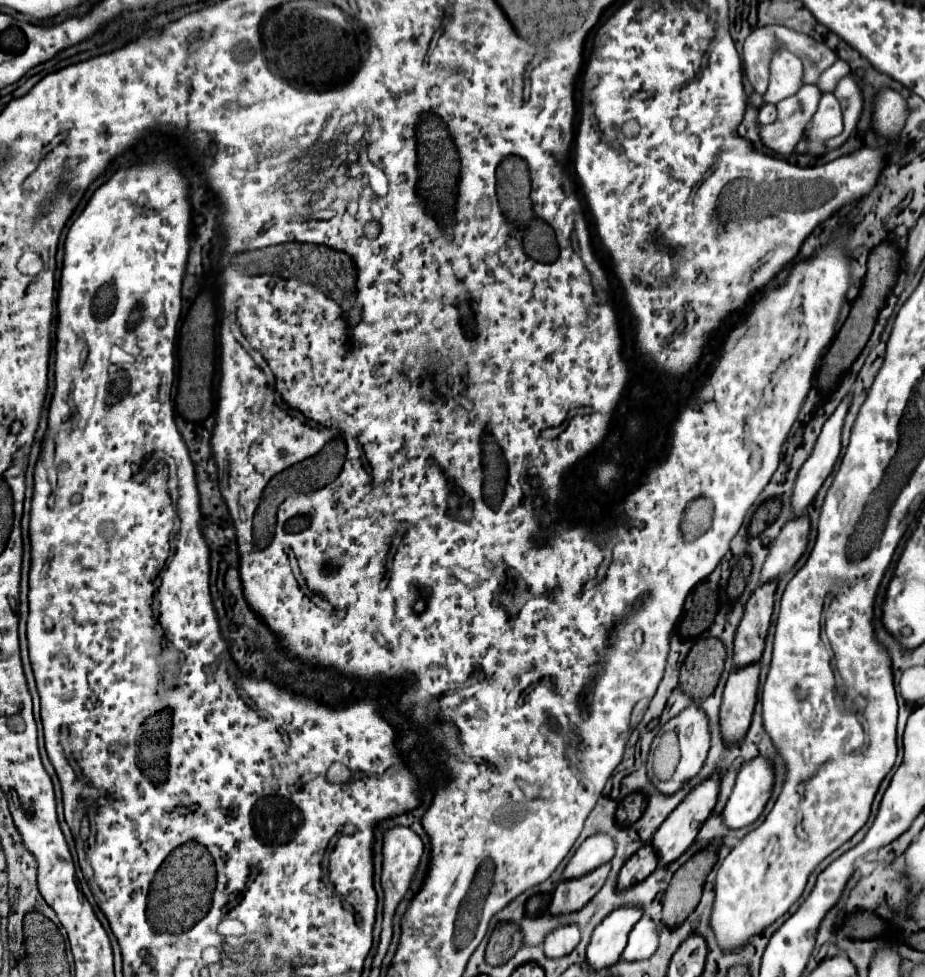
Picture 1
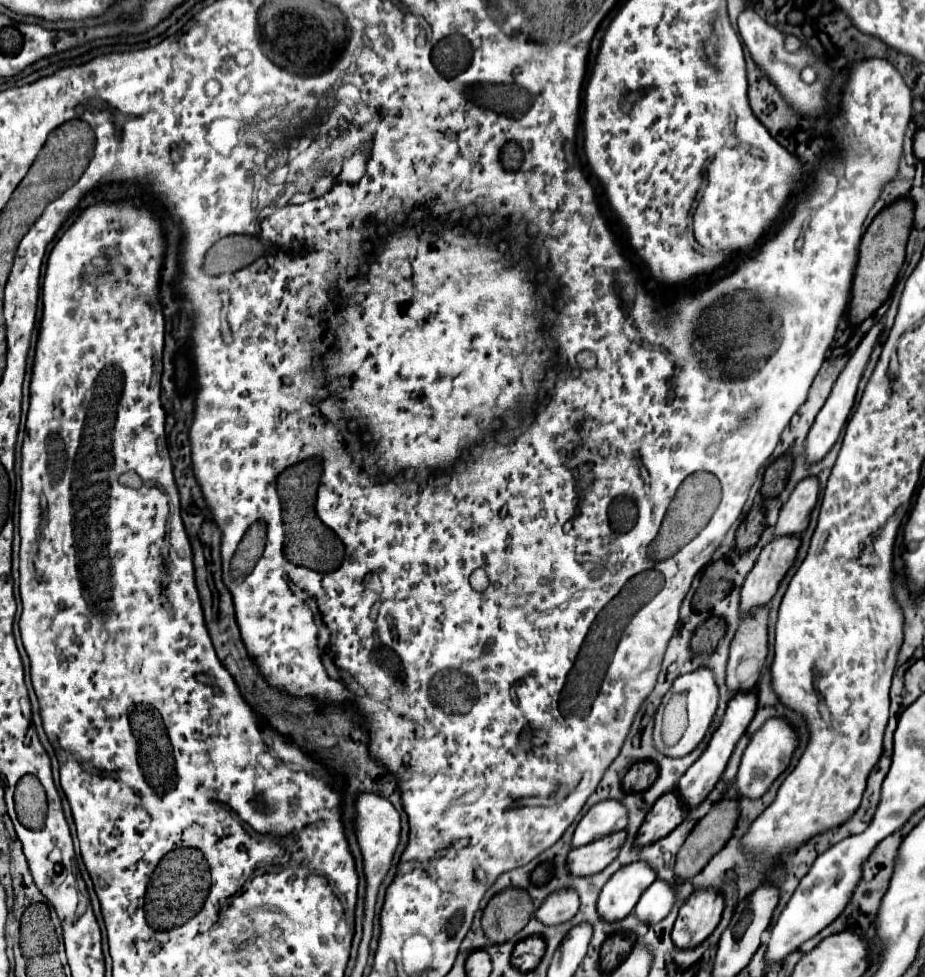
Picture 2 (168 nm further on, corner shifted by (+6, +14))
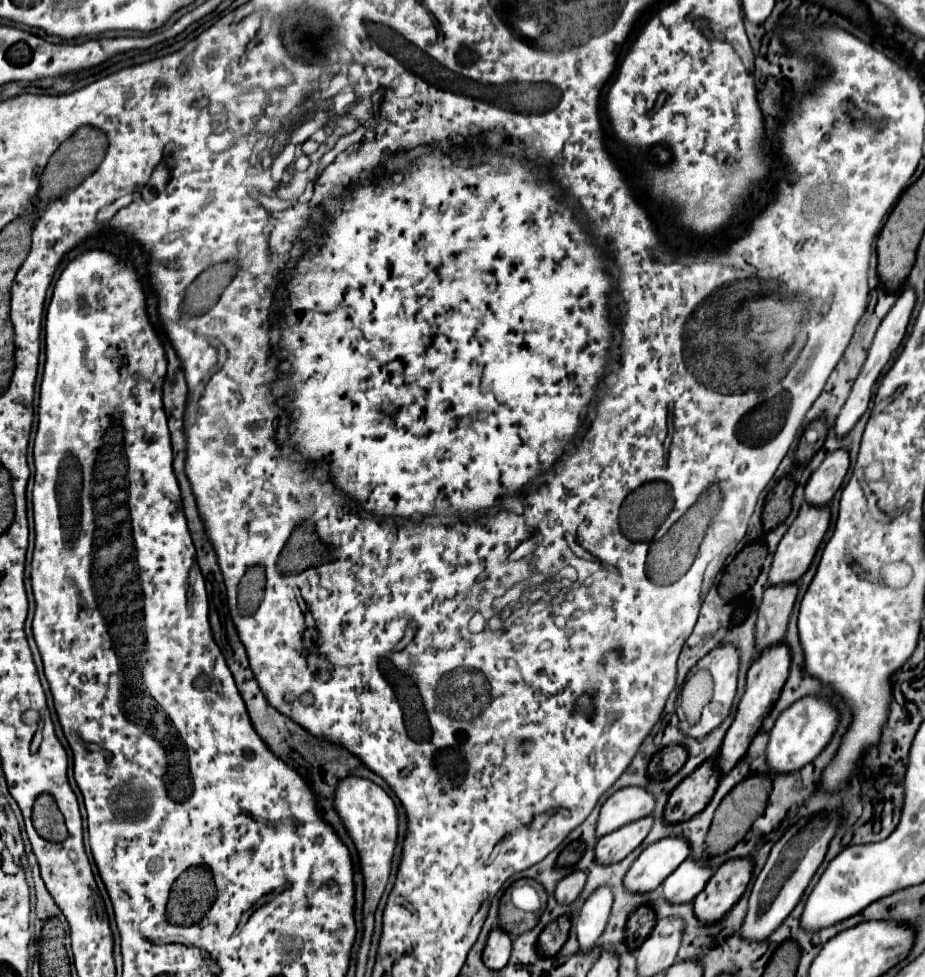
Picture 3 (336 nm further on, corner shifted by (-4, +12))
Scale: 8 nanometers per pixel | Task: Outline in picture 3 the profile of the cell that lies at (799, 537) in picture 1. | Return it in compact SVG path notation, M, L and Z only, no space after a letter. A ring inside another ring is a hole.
M846 448L828 454L806 484L806 502L816 506L828 504L836 494L836 490L842 486L848 466L850 466L850 454Z

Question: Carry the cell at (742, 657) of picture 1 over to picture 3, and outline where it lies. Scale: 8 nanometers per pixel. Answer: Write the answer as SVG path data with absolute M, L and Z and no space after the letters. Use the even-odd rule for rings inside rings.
M802 504L798 518L794 524L788 528L784 538L778 544L778 550L774 554L774 562L770 568L770 584L780 584L780 582L796 582L802 578L802 574L808 570L826 530L830 524L830 508L812 508L812 504Z

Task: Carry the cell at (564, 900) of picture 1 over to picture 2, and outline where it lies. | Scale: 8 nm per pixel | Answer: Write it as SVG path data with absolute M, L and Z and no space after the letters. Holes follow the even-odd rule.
M616 832L612 836L604 836L596 842L590 842L582 848L570 850L566 866L574 876L588 876L602 872L620 852L620 846L626 838L626 832Z

